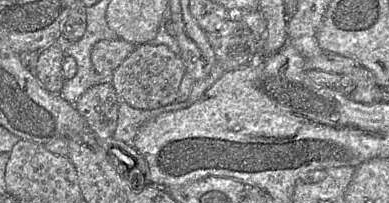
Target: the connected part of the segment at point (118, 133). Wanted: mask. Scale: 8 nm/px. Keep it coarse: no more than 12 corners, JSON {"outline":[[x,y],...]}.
{"outline":[[120,100],[113,137],[131,143],[143,123],[183,109],[174,101],[154,109],[136,109]]}

